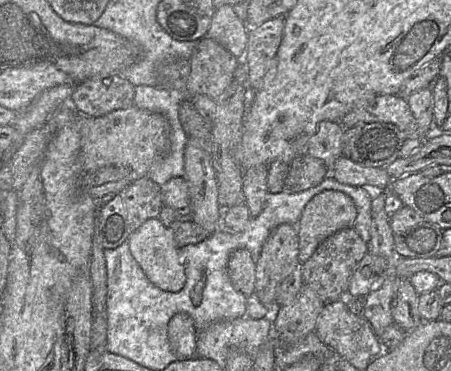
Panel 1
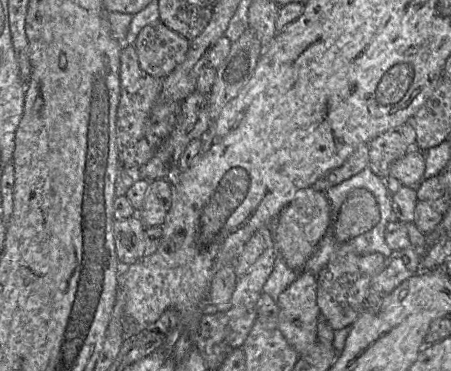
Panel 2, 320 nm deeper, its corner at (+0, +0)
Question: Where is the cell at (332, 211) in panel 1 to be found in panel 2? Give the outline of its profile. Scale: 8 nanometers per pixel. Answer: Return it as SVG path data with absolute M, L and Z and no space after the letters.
M355 188L333 219L333 236L338 243L344 243L370 230L379 219L380 210L373 194L365 188Z

